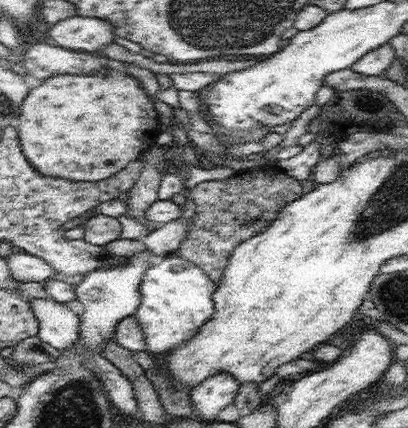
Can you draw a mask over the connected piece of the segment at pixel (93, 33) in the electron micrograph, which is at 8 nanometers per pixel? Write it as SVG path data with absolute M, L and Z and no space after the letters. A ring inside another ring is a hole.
M87 16L61 20L50 28L50 39L66 49L82 49L88 53L104 49L114 41L112 23Z

